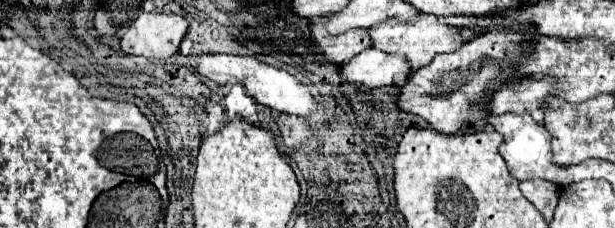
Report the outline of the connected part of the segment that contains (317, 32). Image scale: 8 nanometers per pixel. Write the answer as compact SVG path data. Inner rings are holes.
M323 18L319 24L311 26L311 36L319 44L319 54L323 54L329 64L349 62L361 50L371 46L371 42L367 42L367 30L365 28L363 30L351 30L351 32L339 34L339 36L331 36L327 32L327 28L323 26Z

